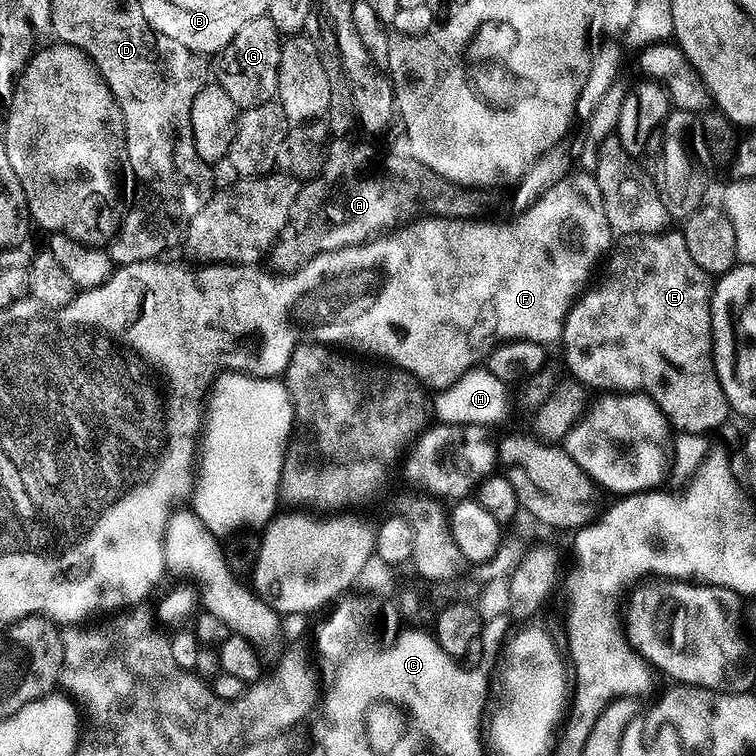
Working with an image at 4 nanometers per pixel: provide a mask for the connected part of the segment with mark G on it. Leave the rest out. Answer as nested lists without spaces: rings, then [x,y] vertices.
[[[265,14],[254,22],[246,22],[246,26],[231,43],[215,57],[215,83],[219,84],[222,90],[226,90],[226,94],[230,94],[230,99],[235,102],[237,108],[243,110],[262,106],[262,102],[277,99],[278,66],[282,62],[283,45],[284,40],[278,26],[274,26],[272,19]]]

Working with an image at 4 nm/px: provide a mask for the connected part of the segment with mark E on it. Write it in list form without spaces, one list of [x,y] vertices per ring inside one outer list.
[[[683,231],[619,237],[607,253],[603,268],[600,281],[598,276],[587,291],[577,296],[564,319],[562,345],[564,360],[572,371],[571,379],[580,381],[589,390],[604,388],[600,390],[612,394],[646,395],[659,406],[677,433],[712,434],[730,416],[728,399],[718,382],[712,357],[714,280],[694,262],[690,250],[686,250]]]

